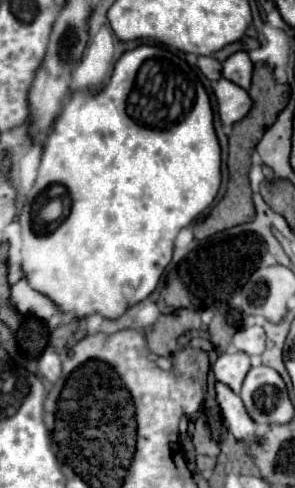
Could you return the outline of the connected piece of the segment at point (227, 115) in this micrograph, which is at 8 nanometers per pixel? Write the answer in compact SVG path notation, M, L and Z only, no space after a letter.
M226 78L218 80L214 84L214 94L216 94L216 100L218 100L218 112L220 112L220 120L224 126L228 124L236 124L238 120L242 120L250 108L252 108L252 98L250 94L228 82Z

